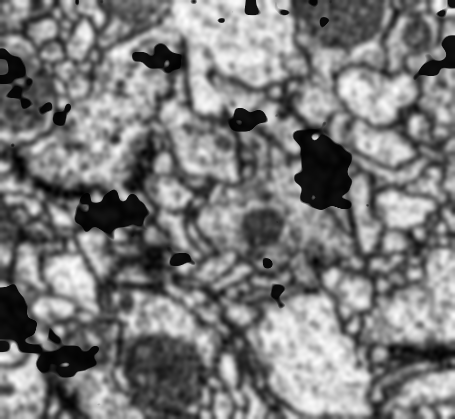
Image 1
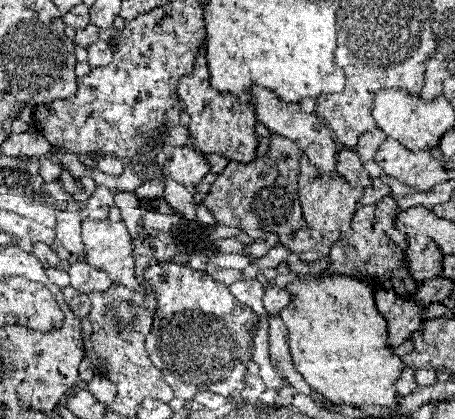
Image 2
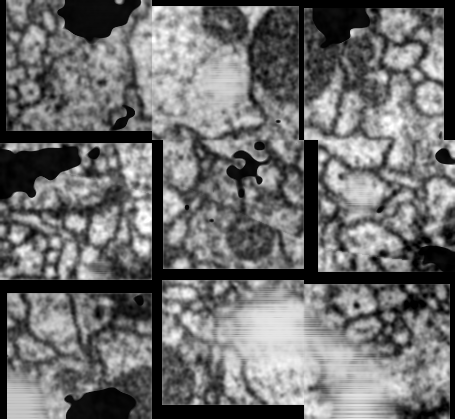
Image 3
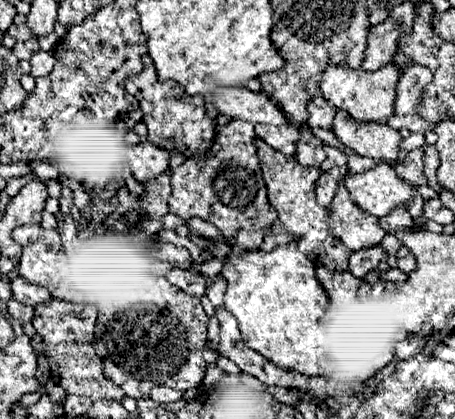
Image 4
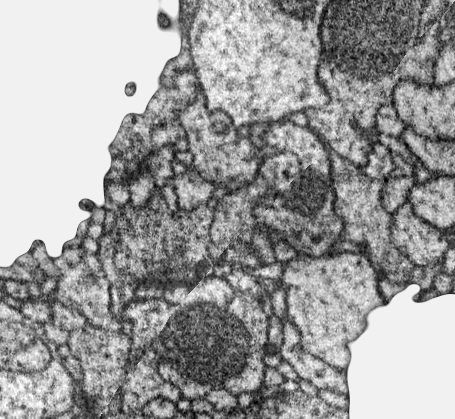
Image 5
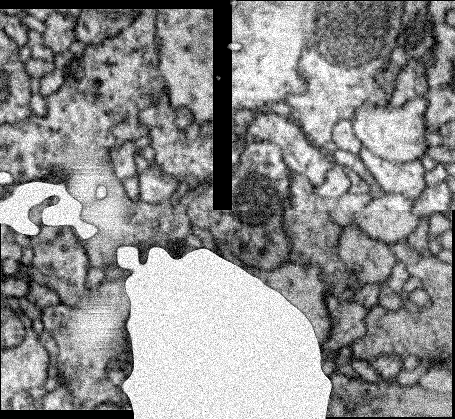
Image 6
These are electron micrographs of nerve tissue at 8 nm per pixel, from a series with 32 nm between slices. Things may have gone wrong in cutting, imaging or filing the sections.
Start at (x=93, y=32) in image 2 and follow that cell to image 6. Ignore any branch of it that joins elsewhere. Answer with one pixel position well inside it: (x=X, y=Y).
(x=37, y=68)

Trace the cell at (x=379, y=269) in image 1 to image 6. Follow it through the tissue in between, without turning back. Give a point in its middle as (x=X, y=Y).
(x=369, y=295)

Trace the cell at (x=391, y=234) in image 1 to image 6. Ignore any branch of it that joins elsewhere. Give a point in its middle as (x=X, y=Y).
(x=418, y=240)

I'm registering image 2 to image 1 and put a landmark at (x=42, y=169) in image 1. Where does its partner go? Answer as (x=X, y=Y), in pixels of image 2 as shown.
(x=57, y=133)

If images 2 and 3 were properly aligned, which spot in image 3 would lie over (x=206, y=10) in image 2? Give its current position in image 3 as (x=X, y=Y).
(x=132, y=40)

